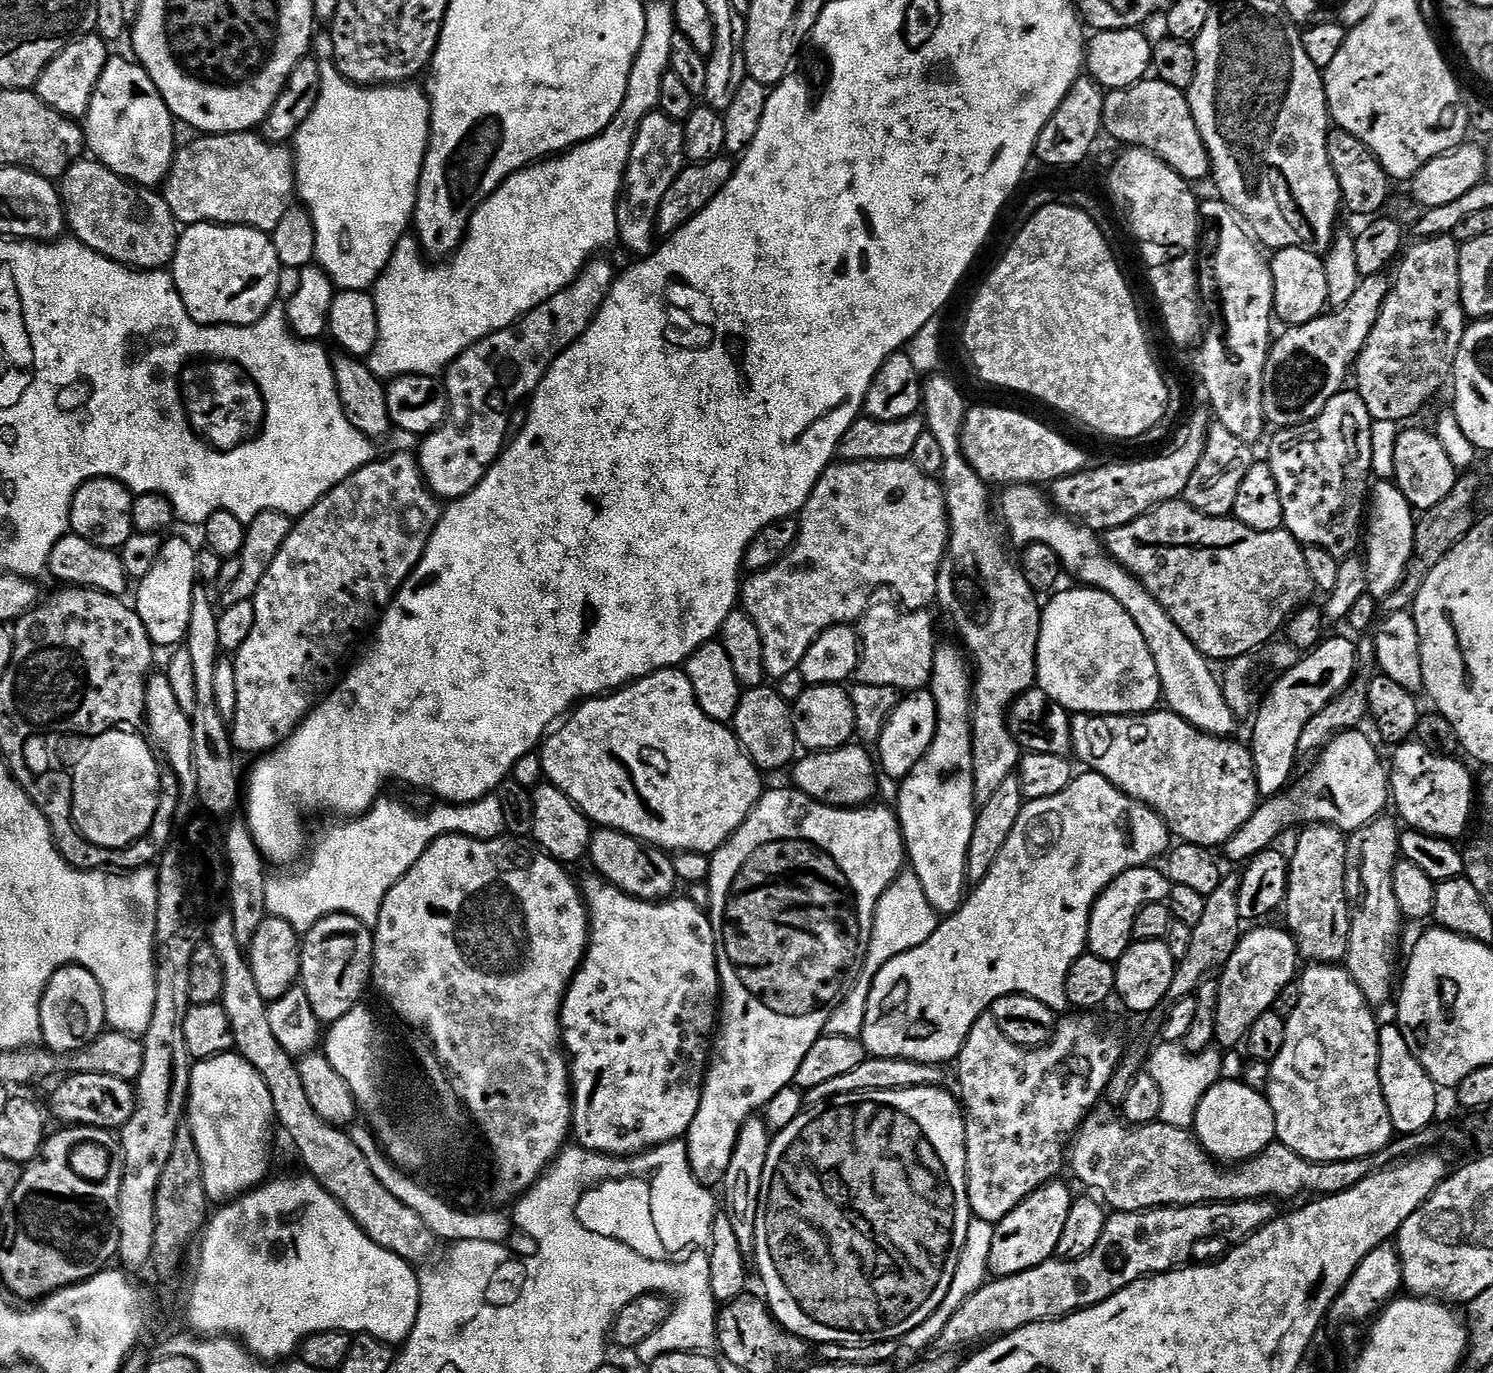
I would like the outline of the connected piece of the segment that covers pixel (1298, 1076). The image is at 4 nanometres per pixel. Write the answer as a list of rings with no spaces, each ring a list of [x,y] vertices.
[[[1335,964],[1307,965],[1308,969],[1301,971],[1298,976],[1298,995],[1296,1005],[1286,1016],[1286,1032],[1282,1042],[1282,1050],[1278,1050],[1278,1058],[1270,1062],[1272,1068],[1268,1072],[1268,1088],[1266,1095],[1270,1106],[1274,1110],[1274,1122],[1276,1123],[1275,1139],[1284,1144],[1290,1150],[1294,1150],[1302,1158],[1314,1162],[1338,1162],[1339,1160],[1357,1160],[1363,1156],[1372,1156],[1376,1152],[1382,1152],[1394,1139],[1394,1129],[1390,1122],[1390,1114],[1386,1106],[1386,1098],[1382,1094],[1380,1075],[1378,1074],[1378,1038],[1380,1028],[1376,1024],[1376,1016],[1373,1005],[1368,1003],[1367,998],[1358,990],[1354,978],[1350,975],[1347,967]]]

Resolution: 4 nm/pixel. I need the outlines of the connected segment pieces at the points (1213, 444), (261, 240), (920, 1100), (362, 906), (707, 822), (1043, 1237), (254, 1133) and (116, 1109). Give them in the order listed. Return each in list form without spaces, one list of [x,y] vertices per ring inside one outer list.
[[[1216,422],[1209,427],[1208,436],[1204,440],[1204,453],[1198,466],[1190,474],[1190,482],[1186,486],[1183,503],[1194,506],[1202,514],[1211,516],[1232,516],[1234,502],[1238,498],[1238,489],[1242,487],[1242,478],[1246,478],[1246,470],[1254,463],[1253,445],[1242,442],[1242,438],[1234,438],[1226,426]]]
[[[189,224],[181,231],[180,241],[176,247],[176,253],[170,265],[170,275],[174,286],[178,290],[178,294],[182,298],[182,306],[186,306],[186,310],[190,314],[190,318],[194,318],[194,322],[199,324],[215,324],[217,326],[227,326],[230,328],[245,328],[251,324],[256,324],[258,318],[262,318],[266,314],[266,310],[270,310],[272,305],[277,303],[280,292],[280,272],[282,273],[282,265],[278,258],[278,250],[274,250],[271,235],[267,232],[260,232],[256,228],[242,228],[239,226],[229,226],[227,224]]]
[[[947,1087],[938,1088],[907,1088],[906,1090],[894,1090],[893,1092],[851,1092],[830,1098],[821,1104],[813,1104],[805,1107],[804,1111],[786,1126],[786,1130],[775,1133],[772,1136],[772,1145],[768,1148],[766,1158],[766,1170],[762,1174],[762,1190],[758,1198],[758,1218],[756,1219],[756,1268],[760,1271],[760,1280],[764,1283],[763,1299],[768,1308],[771,1309],[773,1319],[787,1333],[800,1336],[813,1345],[821,1344],[883,1344],[888,1340],[899,1341],[916,1326],[921,1326],[926,1318],[934,1314],[935,1310],[942,1304],[946,1294],[950,1291],[950,1284],[954,1281],[955,1268],[958,1266],[960,1251],[967,1240],[967,1227],[973,1220],[970,1202],[968,1201],[968,1175],[966,1174],[966,1130],[964,1129],[964,1113],[962,1105],[955,1095],[947,1092]]]
[[[499,795],[483,796],[472,804],[437,803],[437,808],[429,812],[411,812],[404,804],[396,800],[381,798],[368,809],[362,816],[336,822],[333,828],[328,828],[311,845],[312,857],[305,868],[297,872],[288,870],[285,876],[269,875],[266,886],[266,910],[269,916],[282,918],[282,922],[290,922],[294,930],[301,934],[308,932],[322,918],[330,914],[350,914],[358,918],[358,922],[374,926],[380,917],[382,902],[386,894],[400,881],[422,858],[422,854],[440,836],[473,836],[479,840],[494,840],[505,835],[504,804],[499,800]]]
[[[679,667],[664,668],[660,672],[652,672],[649,676],[642,677],[641,680],[634,680],[631,684],[625,684],[623,688],[583,701],[543,741],[539,754],[544,767],[544,780],[553,784],[558,790],[562,790],[562,794],[566,794],[566,798],[570,798],[580,807],[593,825],[612,828],[615,832],[625,832],[626,835],[633,836],[636,840],[643,840],[649,846],[665,849],[672,854],[678,852],[711,854],[716,852],[746,822],[746,818],[762,795],[762,787],[760,788],[761,769],[757,768],[754,761],[744,753],[744,747],[738,742],[731,727],[728,724],[720,724],[716,720],[710,719],[702,710],[702,706],[698,706],[698,698],[694,698],[694,686],[690,686],[688,673]]]
[[[1055,1180],[1044,1184],[1032,1195],[1028,1195],[1014,1211],[995,1225],[989,1254],[989,1271],[995,1277],[1013,1276],[1034,1266],[1042,1265],[1055,1255],[1062,1226],[1066,1226],[1067,1215],[1074,1194],[1062,1183]]]
[[[239,1053],[212,1056],[193,1065],[186,1120],[202,1160],[203,1186],[211,1203],[229,1203],[267,1181],[272,1154],[272,1124],[274,1128],[275,1121],[273,1098],[265,1080]]]
[[[73,1072],[52,1092],[46,1103],[47,1111],[64,1126],[107,1128],[119,1130],[124,1127],[136,1109],[136,1090],[129,1081],[114,1078],[110,1074],[86,1074]]]

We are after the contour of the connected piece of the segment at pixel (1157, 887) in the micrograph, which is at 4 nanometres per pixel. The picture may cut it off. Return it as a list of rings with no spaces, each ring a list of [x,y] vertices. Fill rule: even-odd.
[[[1156,866],[1131,868],[1126,870],[1110,886],[1104,888],[1104,893],[1092,903],[1092,913],[1088,919],[1087,951],[1093,952],[1098,958],[1113,962],[1122,958],[1132,940],[1134,918],[1138,918],[1138,910],[1147,904],[1158,904],[1167,901],[1172,893],[1172,881]]]

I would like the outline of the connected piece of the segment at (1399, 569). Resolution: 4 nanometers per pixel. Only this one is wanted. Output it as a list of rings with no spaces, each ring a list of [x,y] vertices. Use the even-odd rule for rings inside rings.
[[[1376,482],[1370,488],[1370,503],[1366,508],[1366,539],[1362,544],[1362,559],[1368,575],[1367,595],[1383,598],[1400,584],[1412,556],[1417,517],[1412,503],[1395,482]]]

